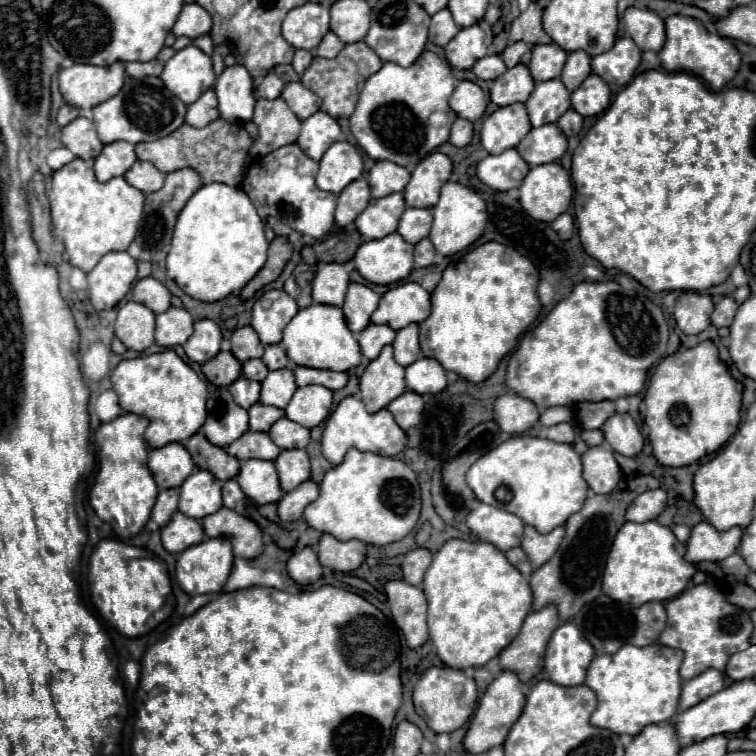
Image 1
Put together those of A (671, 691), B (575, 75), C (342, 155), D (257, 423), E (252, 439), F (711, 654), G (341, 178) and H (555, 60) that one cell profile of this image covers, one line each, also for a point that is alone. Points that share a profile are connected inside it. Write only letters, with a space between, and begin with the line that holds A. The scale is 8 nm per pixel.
A
B
C G
D
E
F
H

